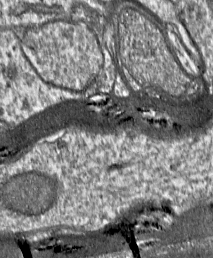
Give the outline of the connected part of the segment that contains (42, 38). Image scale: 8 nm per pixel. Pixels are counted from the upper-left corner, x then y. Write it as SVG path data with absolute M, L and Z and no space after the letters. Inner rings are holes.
M58 20L17 31L23 54L46 83L69 90L83 91L103 66L104 56L98 39L83 22Z

